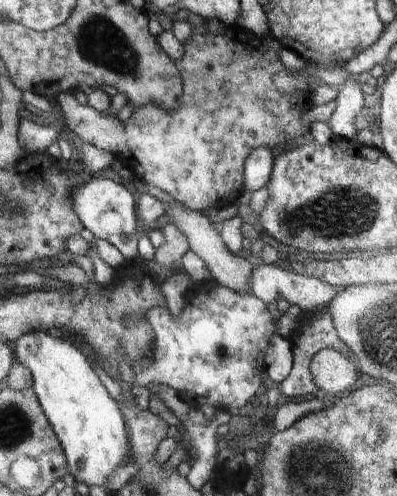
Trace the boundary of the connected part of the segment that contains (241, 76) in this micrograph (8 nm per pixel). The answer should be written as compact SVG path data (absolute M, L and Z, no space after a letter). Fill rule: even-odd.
M235 23L223 35L193 33L189 41L182 45L183 56L179 60L173 60L184 82L179 108L165 110L159 104L149 102L137 108L130 119L121 123L112 112L101 114L89 105L79 105L74 93L62 94L57 98L57 103L63 108L66 125L75 136L85 143L112 153L133 177L165 191L195 212L221 210L237 203L244 188L244 162L254 148L267 147L277 153L298 142L300 136L309 130L309 125L301 119L313 105L309 79L313 70L325 67L332 69L337 64L321 66L307 63L306 69L291 71L279 63L277 51L281 49L281 45L275 43L273 37L248 33Z

